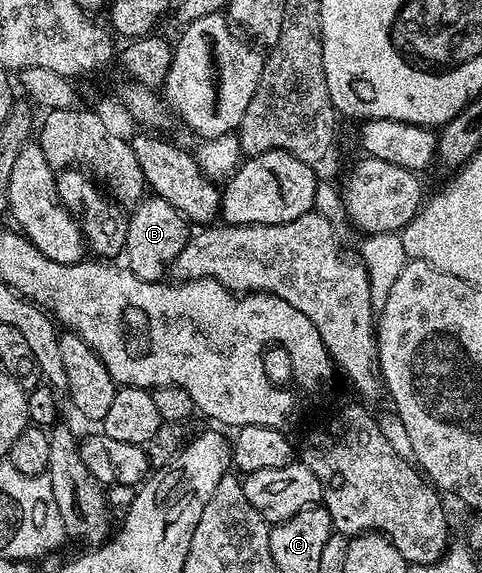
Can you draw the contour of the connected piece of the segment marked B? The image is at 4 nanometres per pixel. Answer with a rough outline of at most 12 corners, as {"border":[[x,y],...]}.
{"border":[[155,195],[128,217],[126,268],[160,281],[190,236],[189,220]]}

